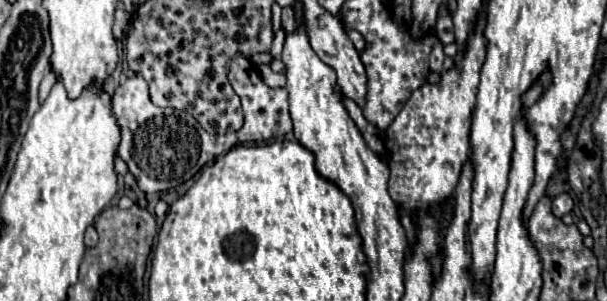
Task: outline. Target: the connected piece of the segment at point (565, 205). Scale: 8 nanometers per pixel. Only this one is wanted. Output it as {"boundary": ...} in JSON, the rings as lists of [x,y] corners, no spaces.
{"boundary":[[[561,193],[553,199],[553,215],[555,217],[563,217],[565,213],[569,213],[573,209],[573,199],[569,193]]]}

